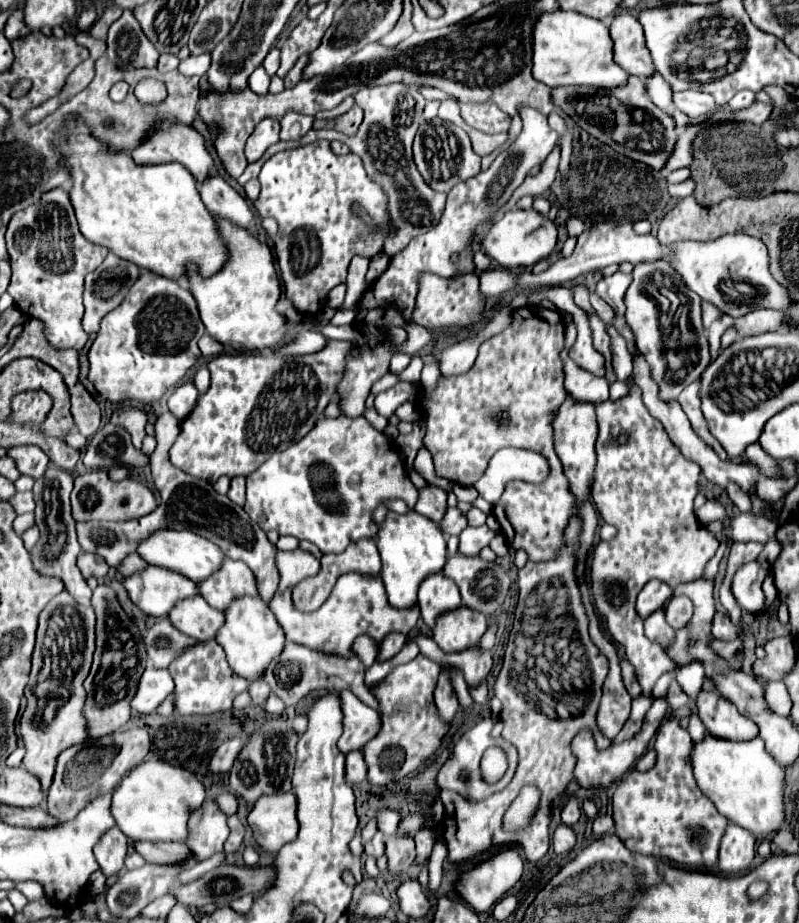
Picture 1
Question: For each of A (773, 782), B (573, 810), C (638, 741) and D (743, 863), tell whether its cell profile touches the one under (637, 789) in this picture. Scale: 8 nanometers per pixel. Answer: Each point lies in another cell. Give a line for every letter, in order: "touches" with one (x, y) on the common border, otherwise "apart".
A: touches (700, 789)
B: apart
C: touches (656, 731)
D: touches (719, 845)

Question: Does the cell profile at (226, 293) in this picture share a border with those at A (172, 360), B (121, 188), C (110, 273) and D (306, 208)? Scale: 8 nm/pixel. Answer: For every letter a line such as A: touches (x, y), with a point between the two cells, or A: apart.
A: touches (197, 306)
B: touches (224, 244)
C: apart
D: touches (276, 267)

